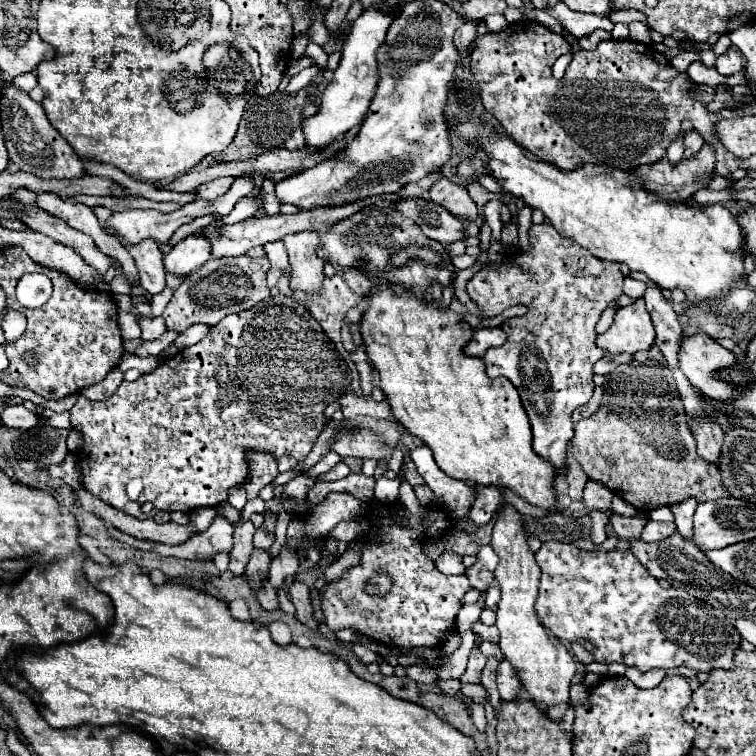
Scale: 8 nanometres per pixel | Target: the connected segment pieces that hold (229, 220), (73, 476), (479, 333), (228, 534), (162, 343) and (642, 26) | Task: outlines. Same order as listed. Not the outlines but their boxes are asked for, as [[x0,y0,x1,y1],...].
[[217,197,262,224],[48,453,82,489],[466,327,506,357],[108,515,234,559],[134,331,178,357],[630,23,652,45]]

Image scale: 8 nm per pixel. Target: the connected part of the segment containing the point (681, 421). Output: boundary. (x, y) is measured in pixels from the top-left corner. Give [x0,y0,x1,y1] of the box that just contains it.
[570,361,730,513]

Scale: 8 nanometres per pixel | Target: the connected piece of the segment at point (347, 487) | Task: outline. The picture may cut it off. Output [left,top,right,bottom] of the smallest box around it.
[332,473,374,501]

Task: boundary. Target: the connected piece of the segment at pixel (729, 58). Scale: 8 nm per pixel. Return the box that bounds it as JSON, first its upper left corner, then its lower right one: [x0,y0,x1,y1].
[716,47,742,77]

